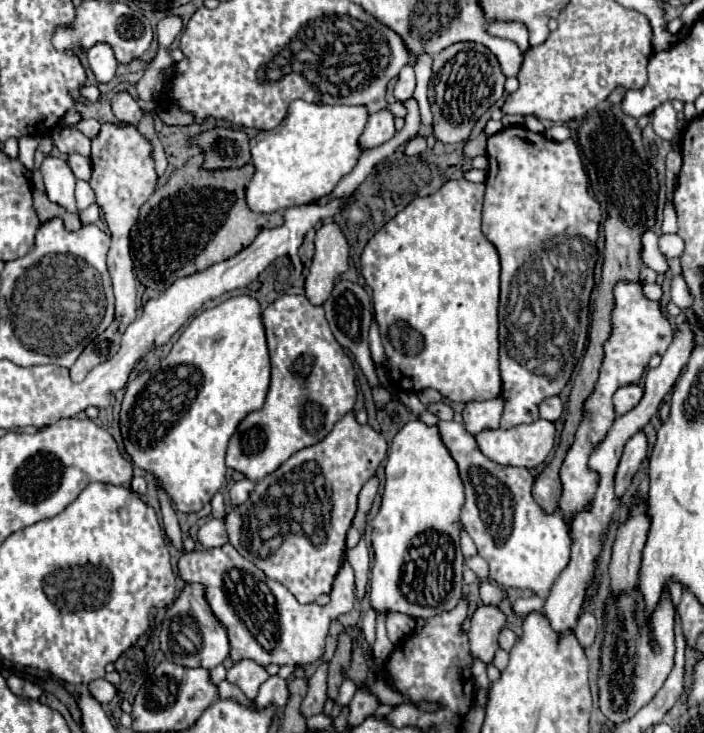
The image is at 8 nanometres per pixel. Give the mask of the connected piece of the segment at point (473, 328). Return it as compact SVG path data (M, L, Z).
M447 181L437 193L429 197L413 199L401 213L397 213L387 225L383 225L373 239L367 243L363 255L361 255L361 273L367 281L367 285L373 291L373 309L377 323L381 327L381 341L385 347L389 373L391 373L391 385L395 391L401 393L419 393L421 389L437 389L445 399L453 403L471 403L471 401L487 401L501 393L501 377L499 377L499 339L497 339L497 307L499 307L499 255L495 247L483 237L481 233L481 205L483 205L483 183L471 183L471 181Z

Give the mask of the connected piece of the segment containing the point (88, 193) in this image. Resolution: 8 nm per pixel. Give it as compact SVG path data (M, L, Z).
M77 181L75 201L77 201L77 211L83 211L83 209L87 209L91 203L95 203L95 193L91 191L91 185L89 185L87 181Z

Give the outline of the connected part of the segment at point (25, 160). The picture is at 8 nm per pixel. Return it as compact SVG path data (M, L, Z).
M21 137L19 139L19 161L27 167L27 175L31 175L33 167L33 155L39 145L39 137Z

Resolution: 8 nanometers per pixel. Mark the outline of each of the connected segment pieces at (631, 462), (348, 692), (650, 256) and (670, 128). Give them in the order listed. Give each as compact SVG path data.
M639 433L639 435L633 435L629 441L627 441L627 447L623 451L623 457L619 461L619 467L617 467L617 473L615 473L615 497L621 499L627 491L627 487L631 485L635 473L639 471L643 459L647 457L647 439L645 439L645 433Z
M344 678L339 689L339 695L335 702L339 704L342 708L349 704L356 693L357 687L358 686L352 680Z
M647 231L647 235L643 235L643 259L647 267L655 269L657 273L665 273L669 269L665 257L657 247L657 235L653 231Z
M667 101L663 105L659 105L655 111L653 111L653 131L665 139L665 141L671 141L675 135L679 135L677 131L677 117L675 117L675 109L673 105Z

